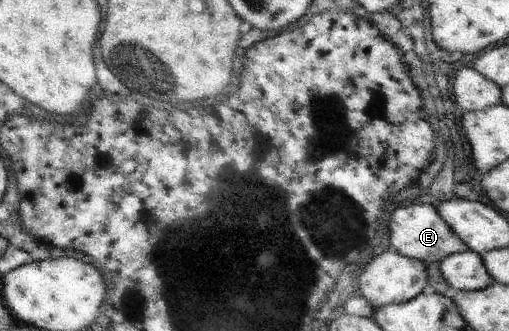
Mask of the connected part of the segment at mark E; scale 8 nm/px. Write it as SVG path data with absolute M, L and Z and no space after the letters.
M413 204L404 208L400 207L390 218L390 249L432 264L432 262L442 262L448 258L449 254L462 254L469 248L452 232L452 229L438 214L434 205Z

